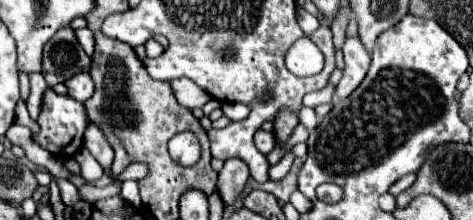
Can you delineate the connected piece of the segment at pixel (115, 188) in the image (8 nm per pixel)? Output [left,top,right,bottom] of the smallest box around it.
[79,182,119,204]

